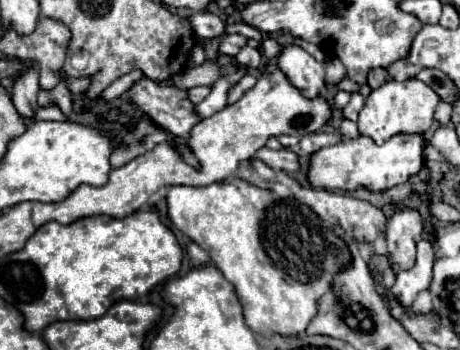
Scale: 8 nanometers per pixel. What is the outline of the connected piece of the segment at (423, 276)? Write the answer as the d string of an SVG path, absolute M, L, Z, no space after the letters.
M422 239L418 245L416 265L408 271L398 271L396 283L392 287L392 295L404 305L410 307L420 291L430 287L432 281L432 265L434 265L434 247L430 241Z

